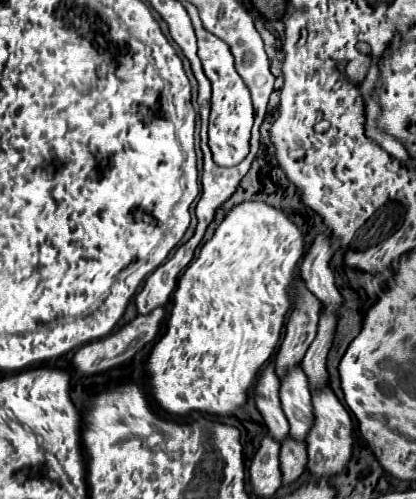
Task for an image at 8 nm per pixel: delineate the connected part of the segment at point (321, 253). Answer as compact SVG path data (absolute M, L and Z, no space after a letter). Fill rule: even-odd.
M318 233L302 257L302 263L298 265L298 275L306 281L306 287L326 305L328 311L338 311L342 297L334 285L334 273L328 267L330 257L330 239Z

